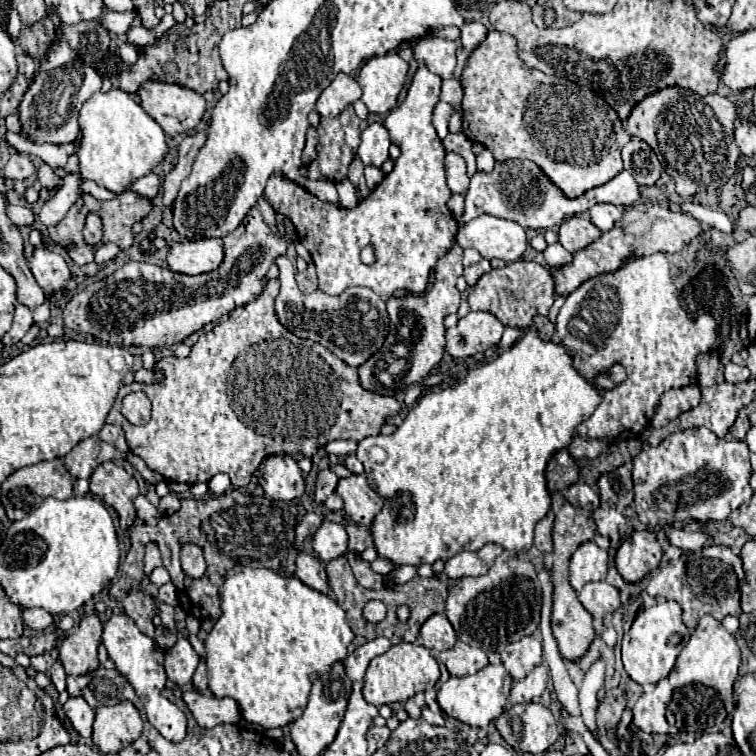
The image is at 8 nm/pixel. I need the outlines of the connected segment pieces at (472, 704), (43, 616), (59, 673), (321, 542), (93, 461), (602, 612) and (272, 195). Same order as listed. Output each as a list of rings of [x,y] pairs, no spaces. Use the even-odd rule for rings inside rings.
[[[502,663],[500,665],[486,665],[474,675],[450,677],[438,691],[438,703],[446,715],[450,715],[466,725],[488,727],[488,723],[492,719],[500,717],[502,711],[506,709],[506,703],[510,697],[510,687],[512,687],[512,677]]]
[[[40,607],[24,609],[22,617],[24,617],[24,623],[26,623],[32,631],[44,631],[44,629],[48,629],[48,627],[54,623],[52,615],[50,615],[48,611],[40,609]]]
[[[56,659],[54,665],[50,667],[48,675],[50,675],[52,683],[56,685],[58,693],[60,693],[60,691],[66,691],[66,671],[64,671],[64,667],[62,667],[62,663],[60,663],[58,659]]]
[[[324,521],[314,535],[314,551],[324,563],[342,557],[346,553],[346,547],[348,547],[348,535],[346,529],[338,523]]]
[[[88,437],[82,439],[66,457],[64,457],[64,465],[70,471],[70,475],[74,479],[82,477],[88,479],[92,475],[92,471],[104,463],[104,461],[112,461],[118,457],[118,449],[104,443],[100,437]]]
[[[598,581],[598,583],[586,583],[582,591],[578,593],[580,603],[592,617],[606,617],[614,613],[620,607],[620,593],[616,587]]]
[[[418,65],[404,103],[398,105],[396,109],[388,111],[388,115],[384,119],[384,127],[390,133],[390,141],[394,145],[398,145],[402,153],[396,159],[394,169],[384,177],[384,181],[354,209],[344,209],[344,207],[336,207],[332,203],[324,203],[318,197],[314,197],[312,193],[302,191],[304,187],[292,183],[286,177],[272,175],[268,179],[264,195],[278,213],[284,213],[294,223],[298,239],[310,251],[310,255],[314,259],[316,273],[318,273],[318,289],[322,289],[324,293],[338,295],[350,285],[370,287],[384,301],[398,291],[422,293],[428,285],[428,277],[430,277],[430,271],[434,269],[436,261],[440,257],[444,257],[446,251],[452,247],[454,237],[458,233],[458,223],[454,221],[452,213],[446,207],[446,201],[452,195],[452,191],[446,185],[446,177],[444,177],[446,151],[432,125],[432,111],[440,97],[440,83],[442,83],[442,79],[434,73],[430,73],[430,69],[426,69],[426,65]],[[368,243],[372,243],[376,249],[376,263],[370,267],[362,265],[360,257],[358,257],[360,247],[364,247]]]

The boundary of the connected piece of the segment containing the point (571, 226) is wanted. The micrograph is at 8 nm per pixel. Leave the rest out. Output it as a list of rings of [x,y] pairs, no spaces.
[[[574,215],[560,225],[558,241],[562,243],[564,249],[568,249],[570,253],[576,253],[586,245],[590,245],[592,241],[596,241],[600,233],[602,231],[586,215]]]

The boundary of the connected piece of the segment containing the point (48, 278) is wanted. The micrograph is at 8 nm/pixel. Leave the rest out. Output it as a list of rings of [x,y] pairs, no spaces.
[[[36,247],[32,251],[32,255],[28,259],[28,267],[30,267],[32,275],[36,277],[38,285],[48,293],[62,289],[66,285],[66,281],[72,277],[72,271],[70,271],[68,263],[64,261],[64,257],[46,247]]]

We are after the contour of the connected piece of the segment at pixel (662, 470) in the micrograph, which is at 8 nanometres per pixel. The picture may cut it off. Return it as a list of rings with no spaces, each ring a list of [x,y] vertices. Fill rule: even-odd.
[[[706,427],[676,431],[658,447],[644,447],[634,457],[632,479],[636,513],[646,527],[664,527],[676,521],[724,521],[754,493],[748,485],[748,445],[720,439]]]

